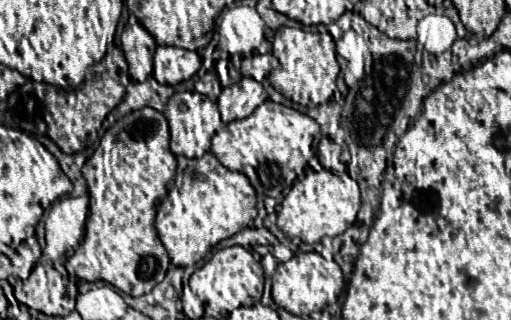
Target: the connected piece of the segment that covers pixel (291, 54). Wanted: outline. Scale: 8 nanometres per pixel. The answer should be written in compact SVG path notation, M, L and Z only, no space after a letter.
M280 26L274 33L271 53L280 60L280 66L270 72L270 84L286 98L306 108L328 102L336 88L340 66L336 62L334 40L328 32L306 32L302 28Z

